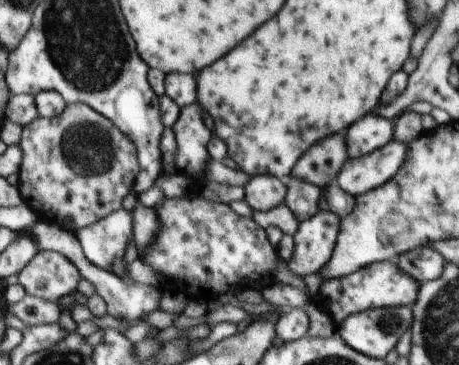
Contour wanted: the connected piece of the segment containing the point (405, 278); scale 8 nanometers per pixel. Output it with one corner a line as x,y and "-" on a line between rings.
393,260
383,261
370,264
353,274
349,274
349,276
345,276
345,278
323,281
317,292
315,305
327,313
337,326
345,318
349,318
351,314
357,314
359,310
412,306
418,300
420,291
421,284
418,279
411,278
411,275
407,274

